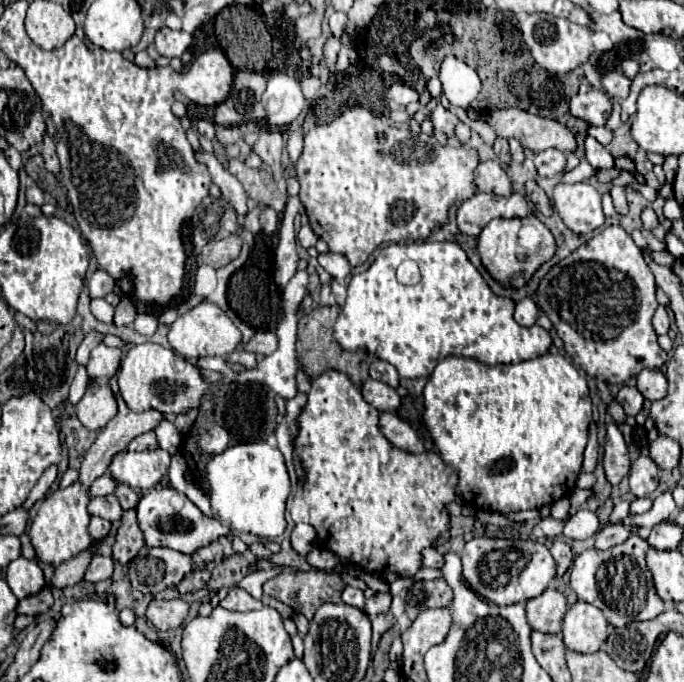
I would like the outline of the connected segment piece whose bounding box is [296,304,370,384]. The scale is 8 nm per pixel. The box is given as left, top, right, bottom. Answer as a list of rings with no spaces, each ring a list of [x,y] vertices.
[[[318,306],[310,314],[304,314],[298,322],[298,342],[296,342],[296,352],[298,352],[298,362],[302,364],[304,372],[310,378],[320,376],[324,370],[340,370],[344,372],[354,384],[362,384],[364,376],[368,378],[368,362],[366,362],[366,352],[348,352],[340,350],[336,346],[336,340],[332,338],[332,326],[336,322],[336,316],[340,314],[340,306]]]

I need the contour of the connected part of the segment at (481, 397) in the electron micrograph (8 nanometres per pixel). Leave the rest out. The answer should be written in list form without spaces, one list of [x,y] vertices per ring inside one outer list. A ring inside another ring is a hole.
[[[542,354],[532,360],[524,360],[518,364],[500,364],[500,366],[486,366],[474,358],[464,358],[464,356],[448,356],[442,360],[432,376],[428,378],[428,384],[424,388],[424,424],[430,430],[434,444],[440,450],[440,456],[444,458],[446,464],[458,470],[458,490],[464,496],[464,504],[470,508],[480,508],[480,510],[496,510],[496,512],[516,512],[516,510],[528,510],[528,508],[540,508],[544,504],[556,502],[560,498],[566,498],[574,492],[576,478],[582,470],[582,456],[588,440],[588,424],[592,420],[592,400],[588,396],[588,384],[586,376],[580,374],[580,370],[564,356],[560,354]]]

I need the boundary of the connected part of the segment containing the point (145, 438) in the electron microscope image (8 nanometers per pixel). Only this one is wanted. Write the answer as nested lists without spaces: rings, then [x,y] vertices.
[[[146,432],[146,434],[142,434],[142,436],[138,436],[138,438],[134,438],[128,446],[126,446],[126,452],[128,450],[136,450],[136,452],[140,452],[140,450],[152,450],[152,448],[156,448],[158,444],[156,444],[156,436],[154,436],[154,432]]]

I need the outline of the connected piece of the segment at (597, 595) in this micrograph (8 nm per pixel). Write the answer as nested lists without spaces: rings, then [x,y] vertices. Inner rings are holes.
[[[632,532],[620,546],[612,546],[610,550],[590,548],[576,556],[570,572],[570,586],[578,594],[578,600],[600,608],[612,626],[626,626],[634,620],[652,620],[660,616],[666,610],[666,602],[660,602],[646,566],[644,554],[648,548],[650,544]]]

